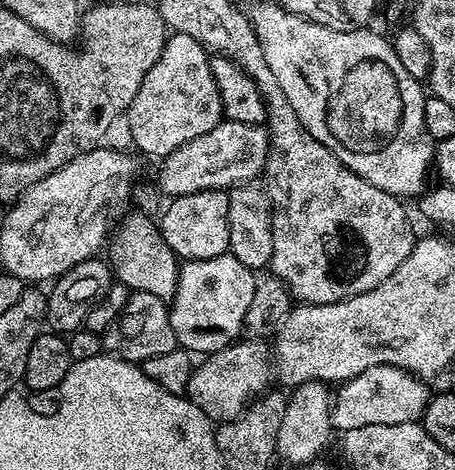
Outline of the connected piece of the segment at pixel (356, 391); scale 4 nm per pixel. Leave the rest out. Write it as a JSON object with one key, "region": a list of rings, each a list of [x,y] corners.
{"region":[[[378,364],[352,380],[340,383],[331,405],[331,426],[336,433],[357,430],[370,424],[414,424],[422,421],[423,411],[431,399],[432,389],[426,388],[424,381],[407,371],[406,368]]]}

